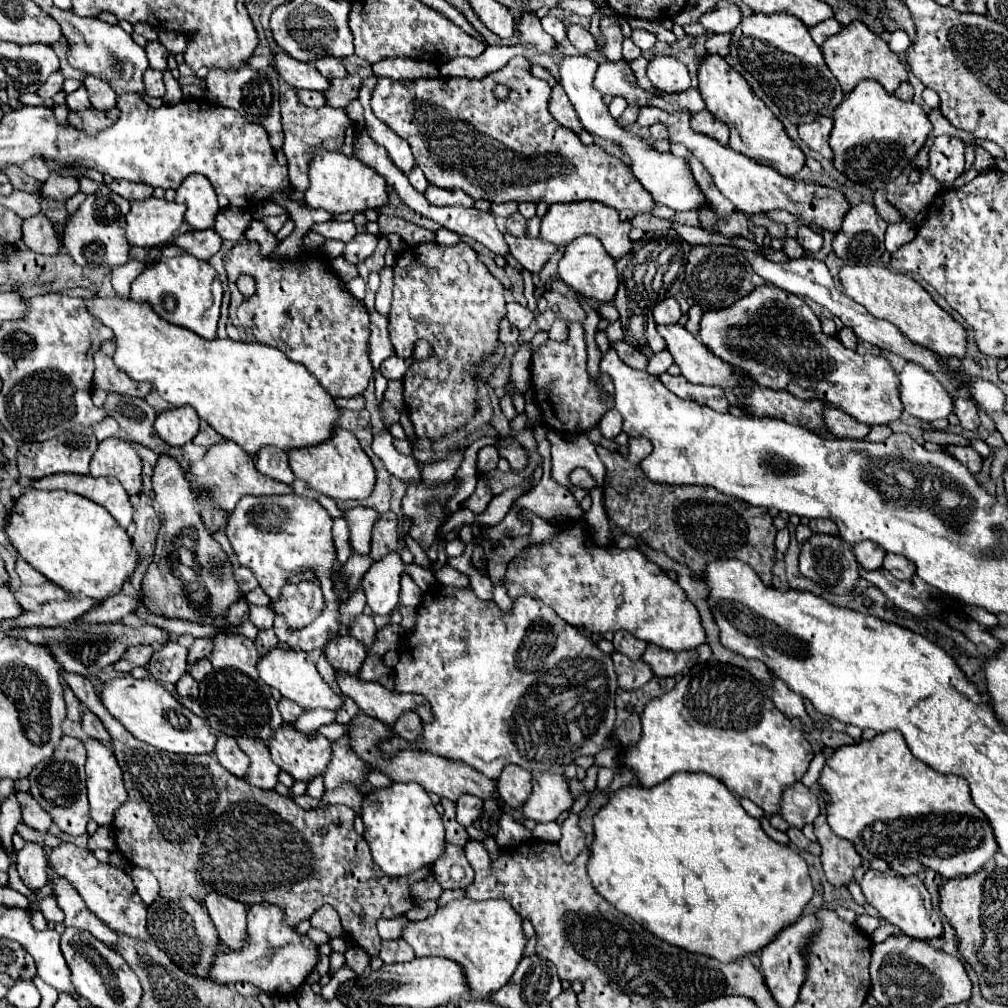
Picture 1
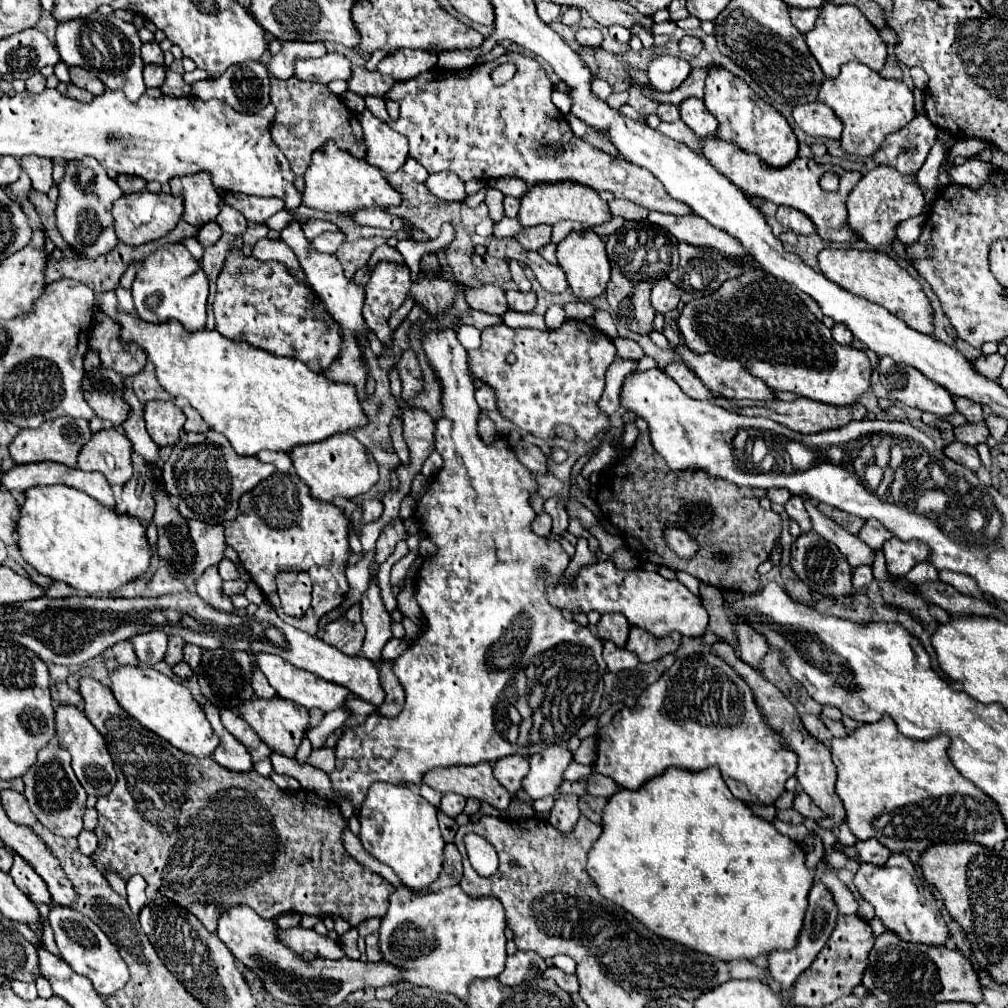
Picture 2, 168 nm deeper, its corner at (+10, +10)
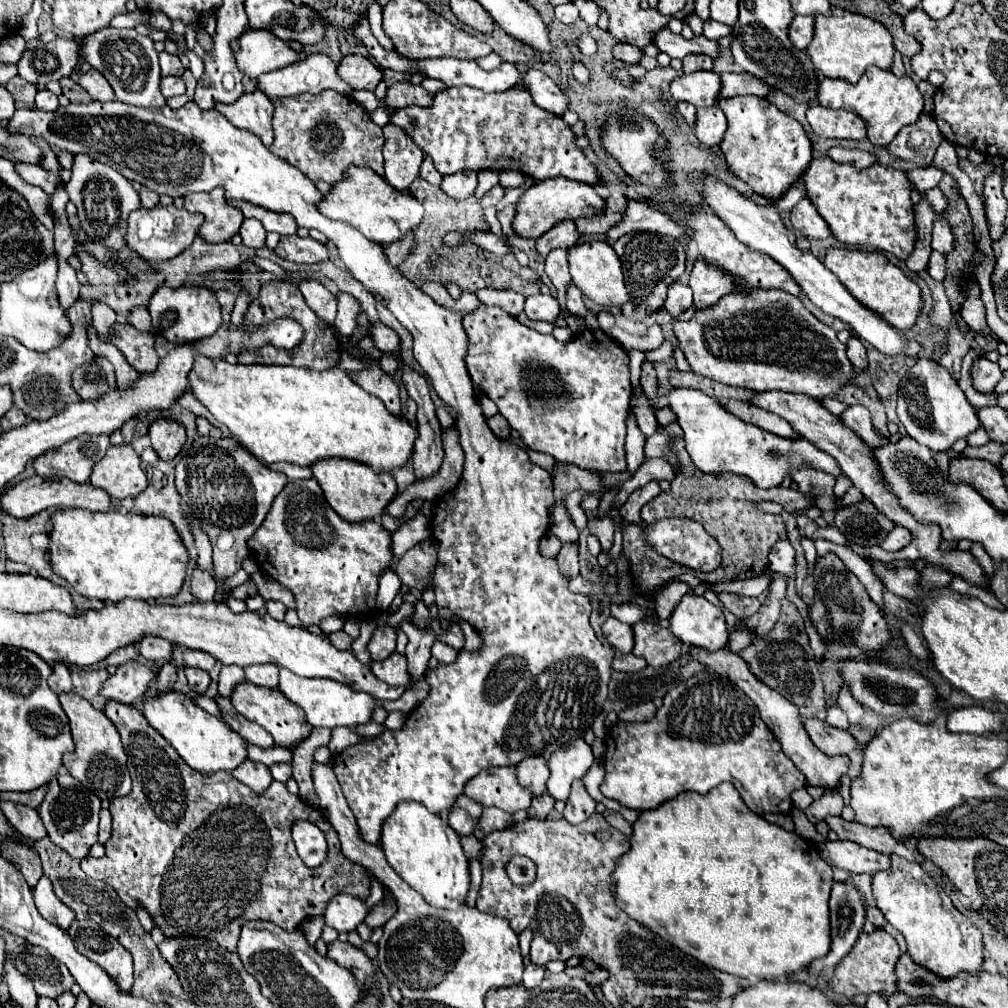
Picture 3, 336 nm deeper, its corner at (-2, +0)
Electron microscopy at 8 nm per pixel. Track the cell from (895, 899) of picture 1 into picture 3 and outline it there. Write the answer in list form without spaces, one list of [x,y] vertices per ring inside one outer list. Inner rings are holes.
[[[890,856],[891,869],[878,872],[872,890],[884,918],[904,934],[910,958],[940,978],[954,978],[960,972],[980,974],[984,942],[980,928],[953,906],[943,888],[923,871],[920,864]]]

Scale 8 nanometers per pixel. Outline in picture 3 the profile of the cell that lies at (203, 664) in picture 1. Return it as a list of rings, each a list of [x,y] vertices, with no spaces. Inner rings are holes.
[[[184,650],[184,666],[192,666],[192,668],[200,668],[200,670],[206,670],[210,672],[214,668],[216,660],[208,654],[208,652],[202,652],[202,650]]]

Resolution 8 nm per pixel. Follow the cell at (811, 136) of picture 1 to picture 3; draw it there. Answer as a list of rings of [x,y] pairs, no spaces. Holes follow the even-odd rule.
[[[812,104],[806,112],[812,130],[824,138],[866,138],[866,122],[846,110],[832,110],[820,104]]]

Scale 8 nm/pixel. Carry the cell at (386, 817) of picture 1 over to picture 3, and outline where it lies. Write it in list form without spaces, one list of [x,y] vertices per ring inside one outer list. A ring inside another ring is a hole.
[[[402,802],[382,826],[382,848],[390,866],[434,908],[456,910],[470,890],[468,858],[462,852],[460,836],[442,816],[428,812],[416,802]]]

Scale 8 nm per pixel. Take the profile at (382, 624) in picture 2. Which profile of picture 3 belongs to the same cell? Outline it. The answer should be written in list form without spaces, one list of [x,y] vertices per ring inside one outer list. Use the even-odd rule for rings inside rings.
[[[394,652],[384,662],[374,662],[372,674],[390,686],[408,686],[410,684],[410,672],[408,672],[406,658],[398,652]]]

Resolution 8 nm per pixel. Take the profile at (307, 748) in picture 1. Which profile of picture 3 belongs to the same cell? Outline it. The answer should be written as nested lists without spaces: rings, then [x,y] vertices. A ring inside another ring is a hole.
[[[244,678],[244,680],[242,680],[240,684],[236,684],[236,688],[232,690],[230,700],[232,700],[232,706],[234,706],[244,718],[260,724],[266,732],[270,732],[272,738],[274,738],[274,742],[276,742],[278,746],[288,748],[288,746],[292,746],[292,744],[308,738],[308,734],[312,732],[312,726],[308,726],[308,722],[304,722],[304,712],[302,712],[296,704],[288,702],[288,698],[284,698],[284,694],[282,694],[278,688],[256,686],[256,684],[252,684],[252,682],[248,682],[248,680]]]

